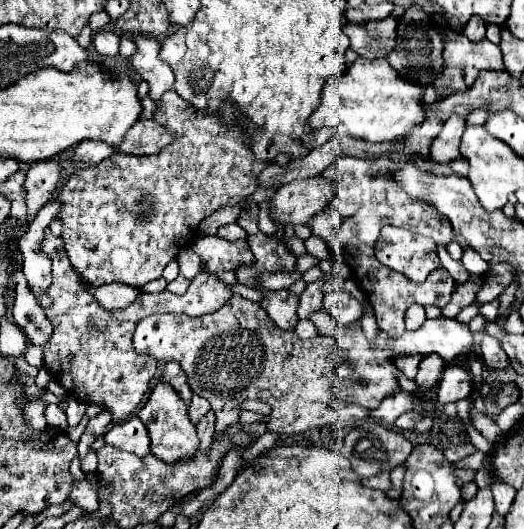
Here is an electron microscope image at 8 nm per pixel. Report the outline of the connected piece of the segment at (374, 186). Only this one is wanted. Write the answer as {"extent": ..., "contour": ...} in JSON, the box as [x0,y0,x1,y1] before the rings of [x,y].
{"extent":[307,126,453,257],"contour":[[[421,126],[417,130],[411,130],[399,146],[387,152],[381,152],[377,156],[337,158],[327,168],[327,172],[323,172],[323,176],[335,184],[335,196],[327,204],[327,208],[323,208],[323,212],[315,214],[307,222],[311,232],[325,240],[331,253],[338,256],[345,254],[346,257],[365,256],[367,252],[373,252],[374,256],[375,244],[385,225],[425,224],[423,234],[431,237],[436,245],[450,243],[453,240],[450,221],[427,198],[409,196],[399,184],[387,180],[389,176],[393,176],[393,172],[411,164],[415,158],[431,160],[431,144],[439,136],[439,132],[441,132],[441,126]]]}

